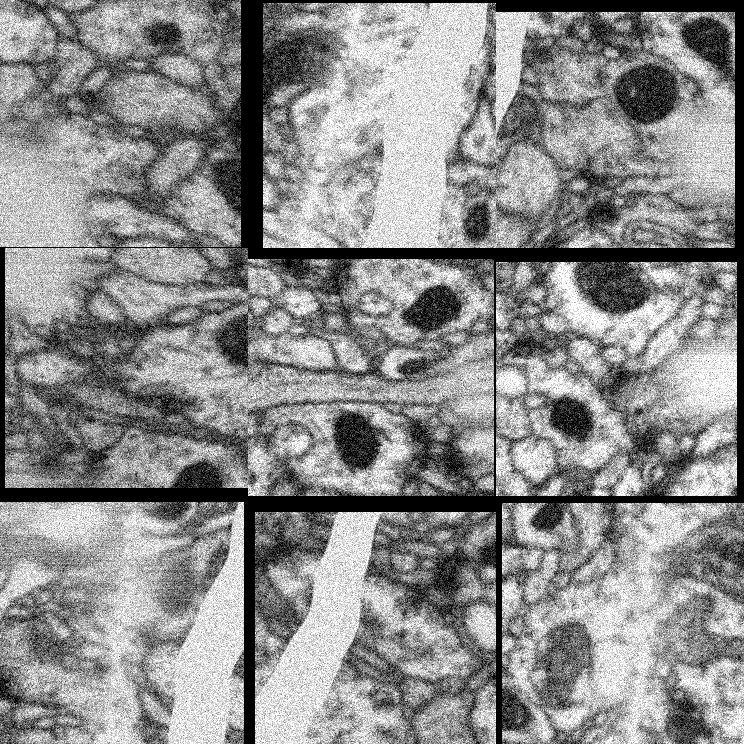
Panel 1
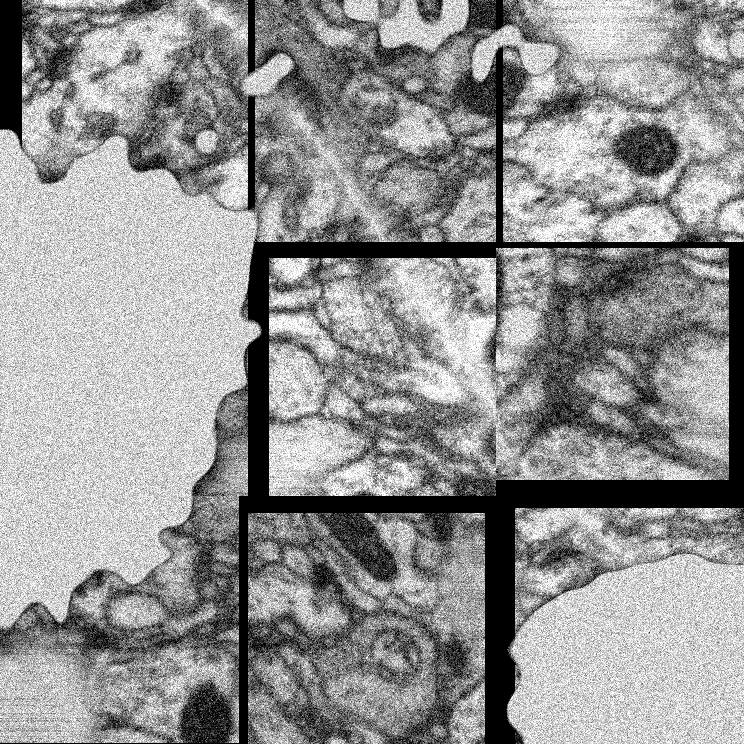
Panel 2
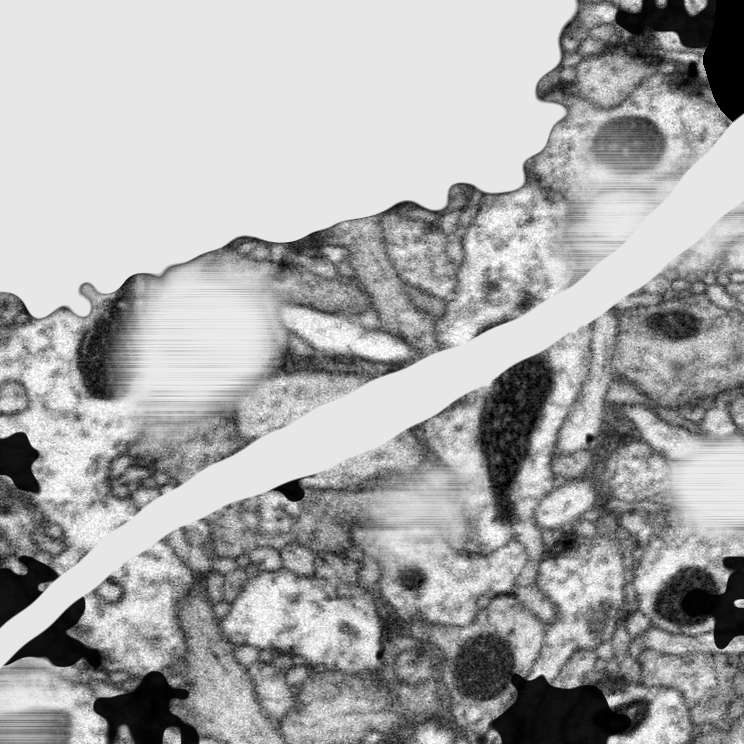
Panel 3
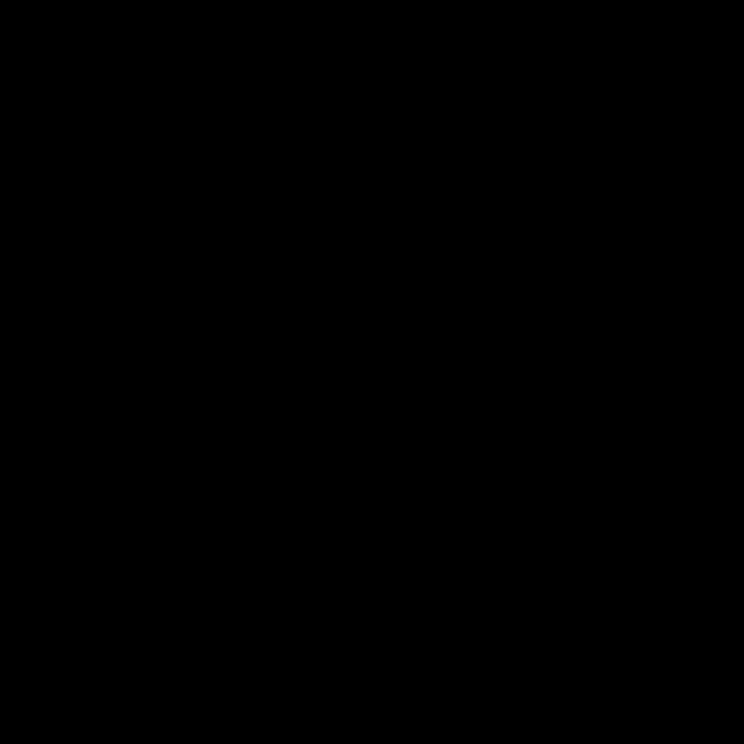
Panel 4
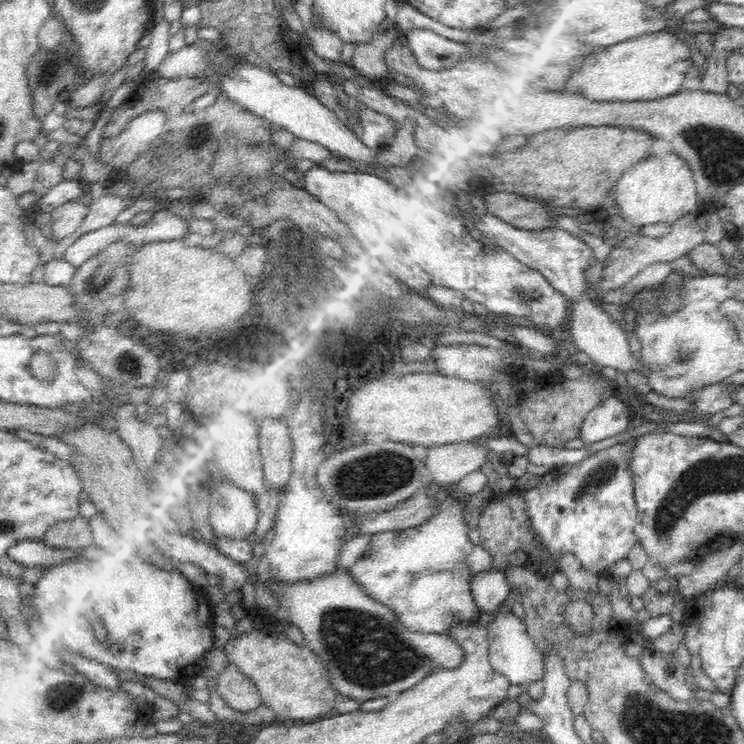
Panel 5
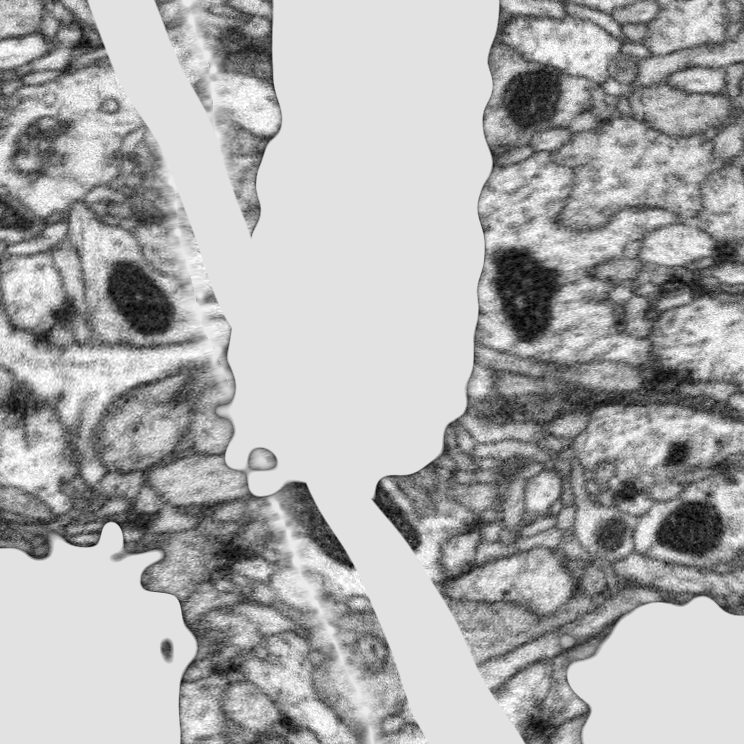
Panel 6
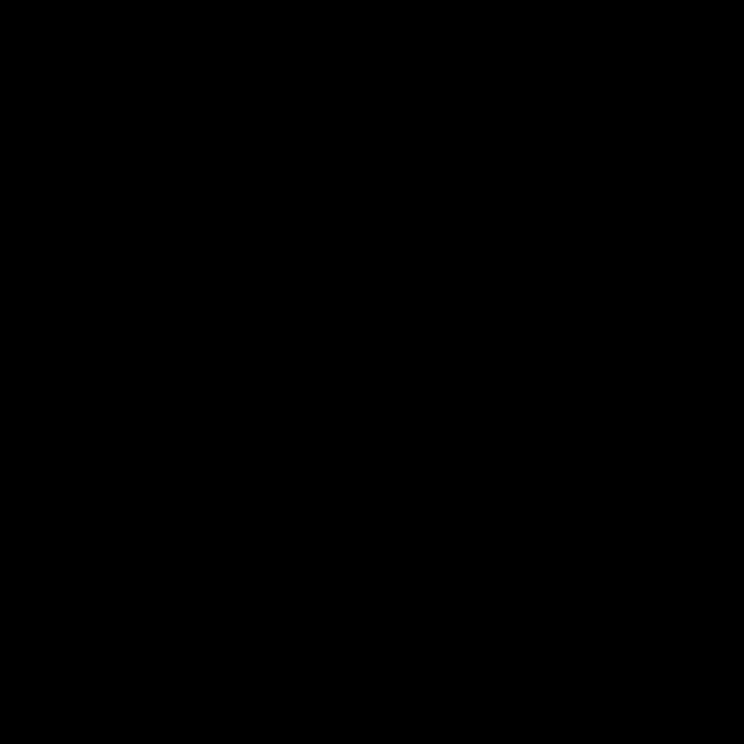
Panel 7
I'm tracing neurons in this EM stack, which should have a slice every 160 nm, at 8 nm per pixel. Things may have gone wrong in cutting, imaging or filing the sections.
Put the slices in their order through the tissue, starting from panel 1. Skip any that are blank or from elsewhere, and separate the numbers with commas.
1, 6, 2, 3, 5

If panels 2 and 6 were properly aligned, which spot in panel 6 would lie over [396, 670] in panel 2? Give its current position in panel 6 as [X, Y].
[369, 665]

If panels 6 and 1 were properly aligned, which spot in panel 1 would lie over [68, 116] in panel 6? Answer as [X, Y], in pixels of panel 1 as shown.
[583, 618]

